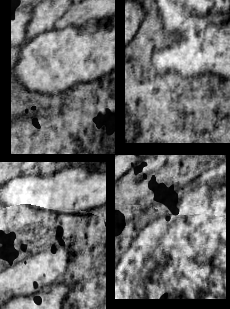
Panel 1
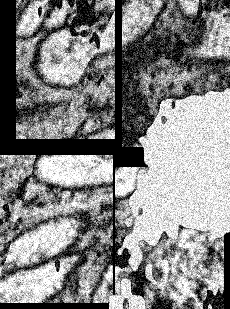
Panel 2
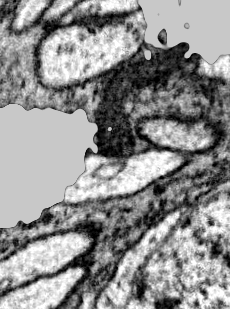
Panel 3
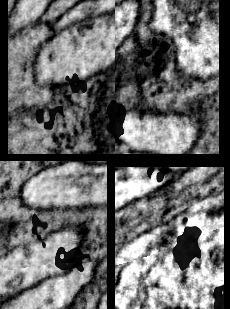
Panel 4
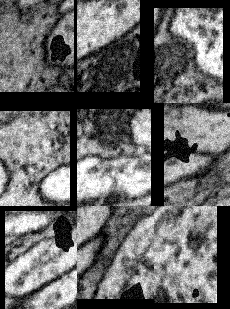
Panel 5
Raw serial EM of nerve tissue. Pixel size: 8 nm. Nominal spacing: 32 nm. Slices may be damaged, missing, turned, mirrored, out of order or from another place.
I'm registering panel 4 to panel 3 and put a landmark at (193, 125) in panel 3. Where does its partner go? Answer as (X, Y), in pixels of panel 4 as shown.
(167, 125)

